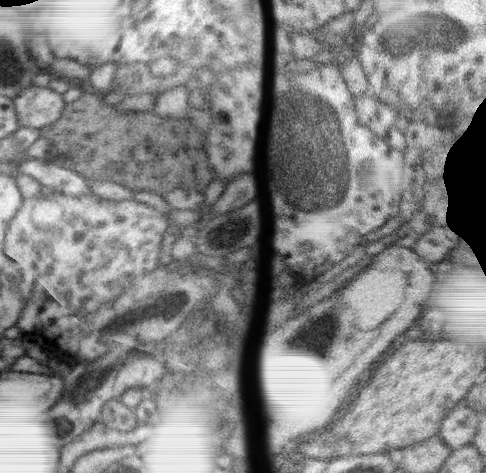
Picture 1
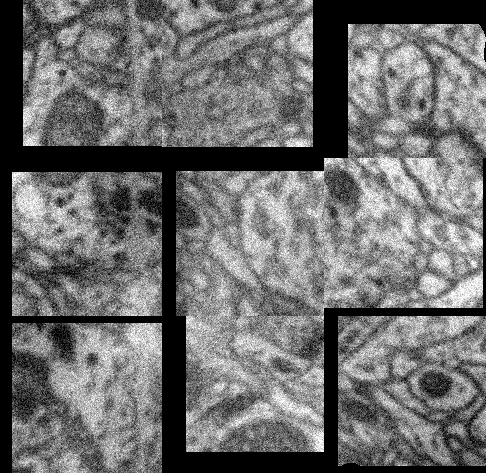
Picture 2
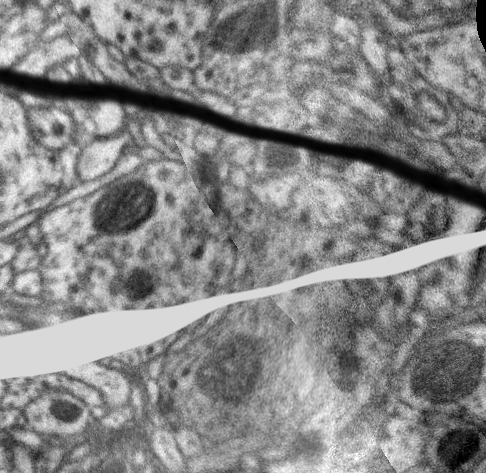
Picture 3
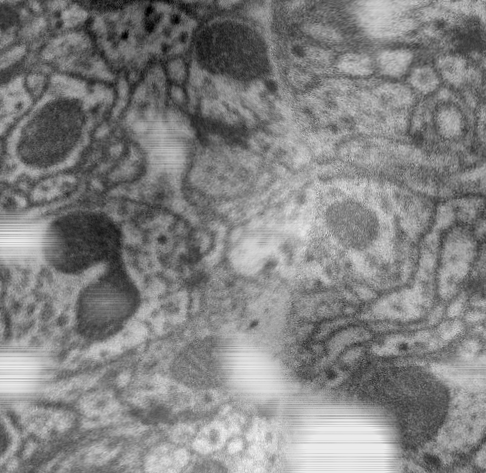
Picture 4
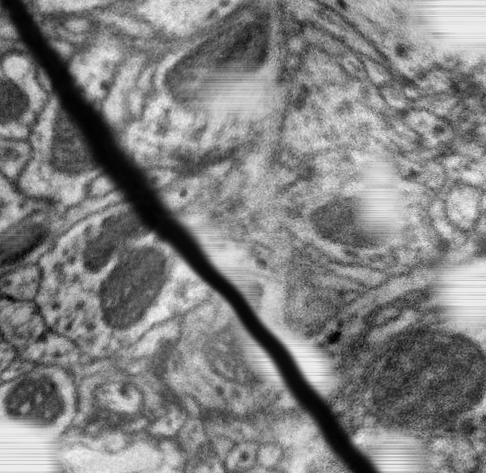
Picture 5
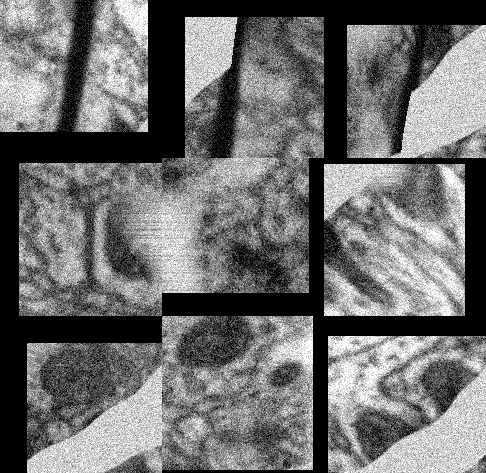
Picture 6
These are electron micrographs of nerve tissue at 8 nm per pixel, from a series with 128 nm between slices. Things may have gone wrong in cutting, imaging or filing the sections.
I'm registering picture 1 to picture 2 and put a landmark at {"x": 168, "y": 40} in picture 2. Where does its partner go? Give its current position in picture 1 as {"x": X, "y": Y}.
{"x": 174, "y": 51}

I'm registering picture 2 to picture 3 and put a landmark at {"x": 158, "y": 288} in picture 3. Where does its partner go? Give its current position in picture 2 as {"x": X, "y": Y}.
{"x": 317, "y": 293}

